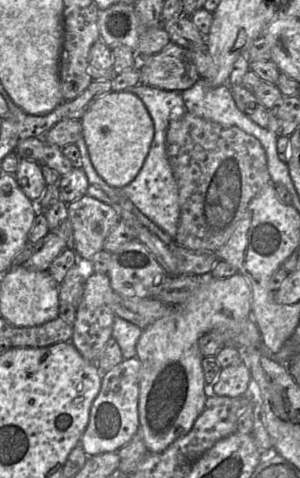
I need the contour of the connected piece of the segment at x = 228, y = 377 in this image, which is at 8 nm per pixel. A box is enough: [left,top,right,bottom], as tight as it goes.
[208,362,251,396]

